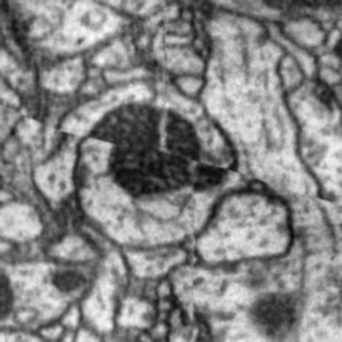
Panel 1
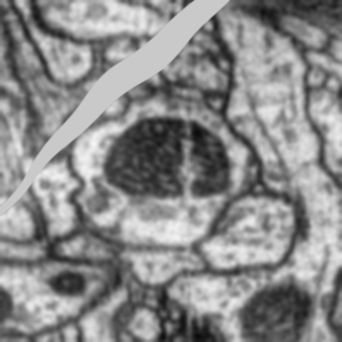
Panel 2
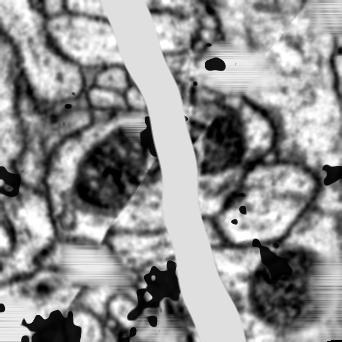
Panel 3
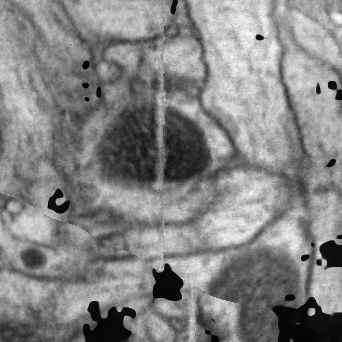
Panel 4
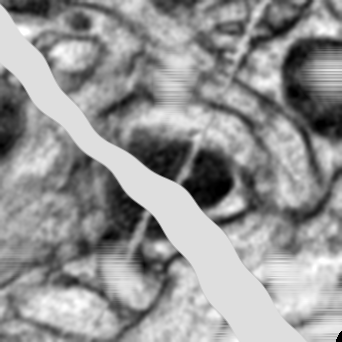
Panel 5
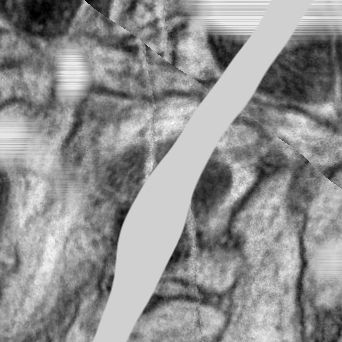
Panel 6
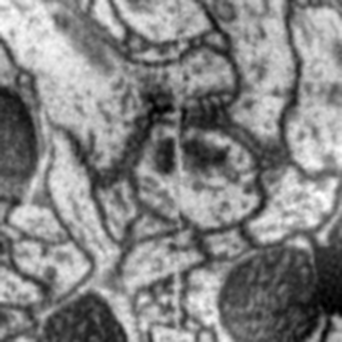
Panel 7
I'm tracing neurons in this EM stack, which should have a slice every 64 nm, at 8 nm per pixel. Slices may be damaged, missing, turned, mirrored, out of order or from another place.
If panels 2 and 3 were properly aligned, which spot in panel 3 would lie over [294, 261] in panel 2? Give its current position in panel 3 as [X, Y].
[298, 235]

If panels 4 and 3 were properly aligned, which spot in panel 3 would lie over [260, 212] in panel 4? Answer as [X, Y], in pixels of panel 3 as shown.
[293, 206]

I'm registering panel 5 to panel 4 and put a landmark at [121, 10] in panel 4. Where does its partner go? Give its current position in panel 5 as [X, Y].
[57, 308]

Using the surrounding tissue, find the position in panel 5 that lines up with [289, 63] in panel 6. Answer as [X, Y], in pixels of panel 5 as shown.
[326, 98]

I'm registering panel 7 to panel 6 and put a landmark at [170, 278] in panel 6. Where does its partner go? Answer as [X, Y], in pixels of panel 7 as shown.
[152, 68]

